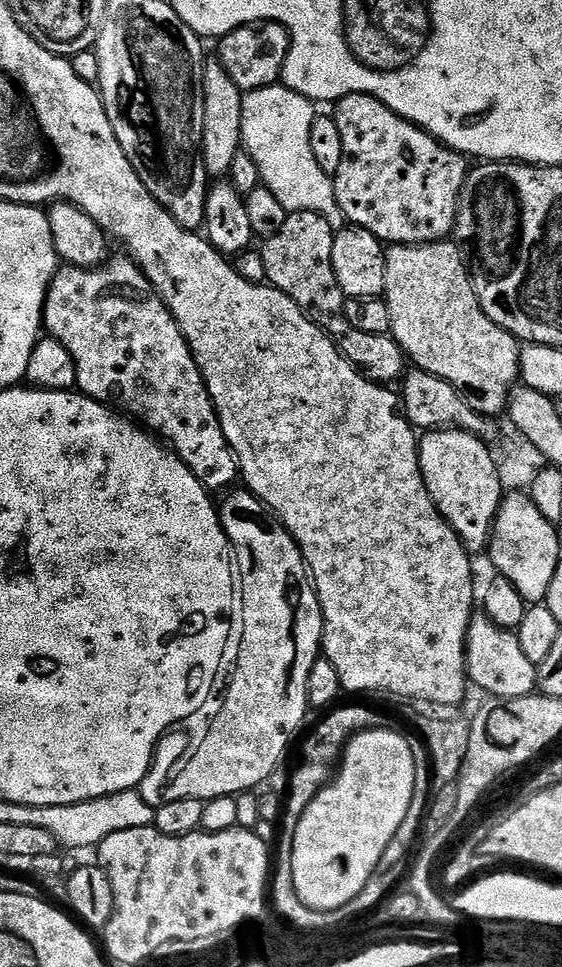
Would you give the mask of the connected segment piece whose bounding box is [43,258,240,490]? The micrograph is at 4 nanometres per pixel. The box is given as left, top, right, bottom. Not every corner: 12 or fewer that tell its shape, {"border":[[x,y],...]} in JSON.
{"border":[[131,259],[61,267],[43,327],[76,388],[238,480],[172,312]]}

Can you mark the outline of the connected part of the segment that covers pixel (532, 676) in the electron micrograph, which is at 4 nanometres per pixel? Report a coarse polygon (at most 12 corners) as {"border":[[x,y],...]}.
{"border":[[489,616],[468,627],[468,679],[492,698],[531,696],[537,665]]}

